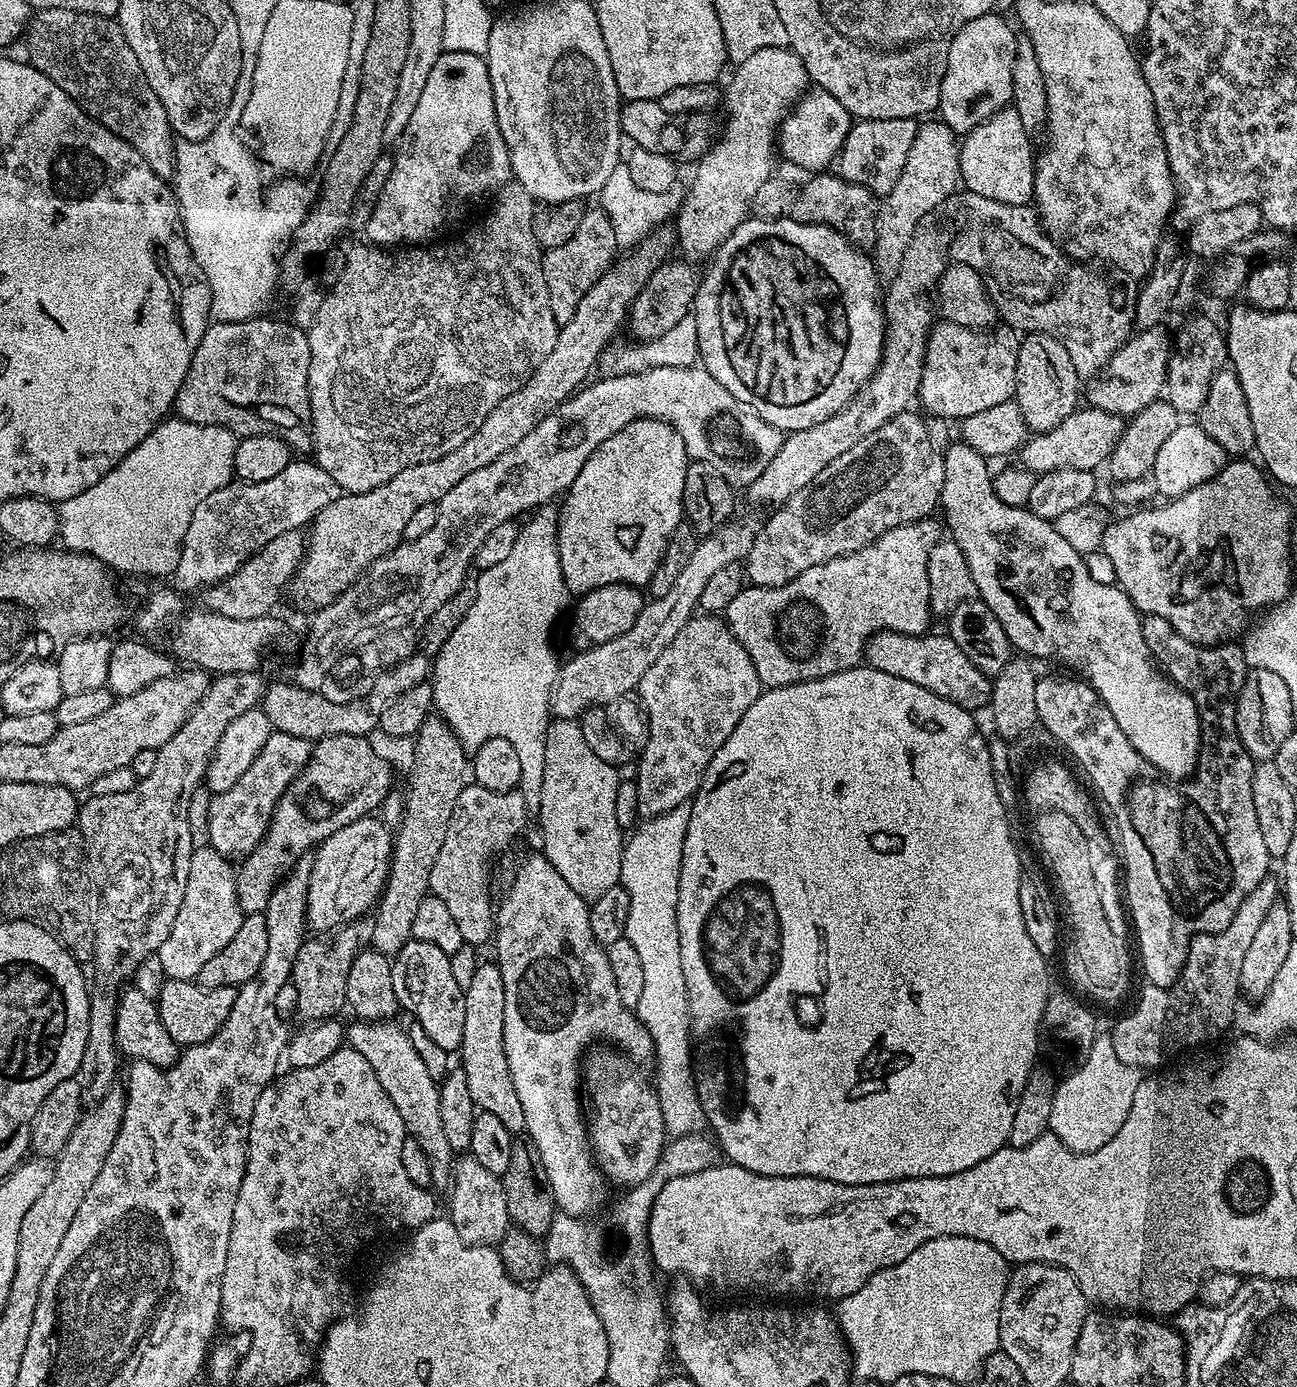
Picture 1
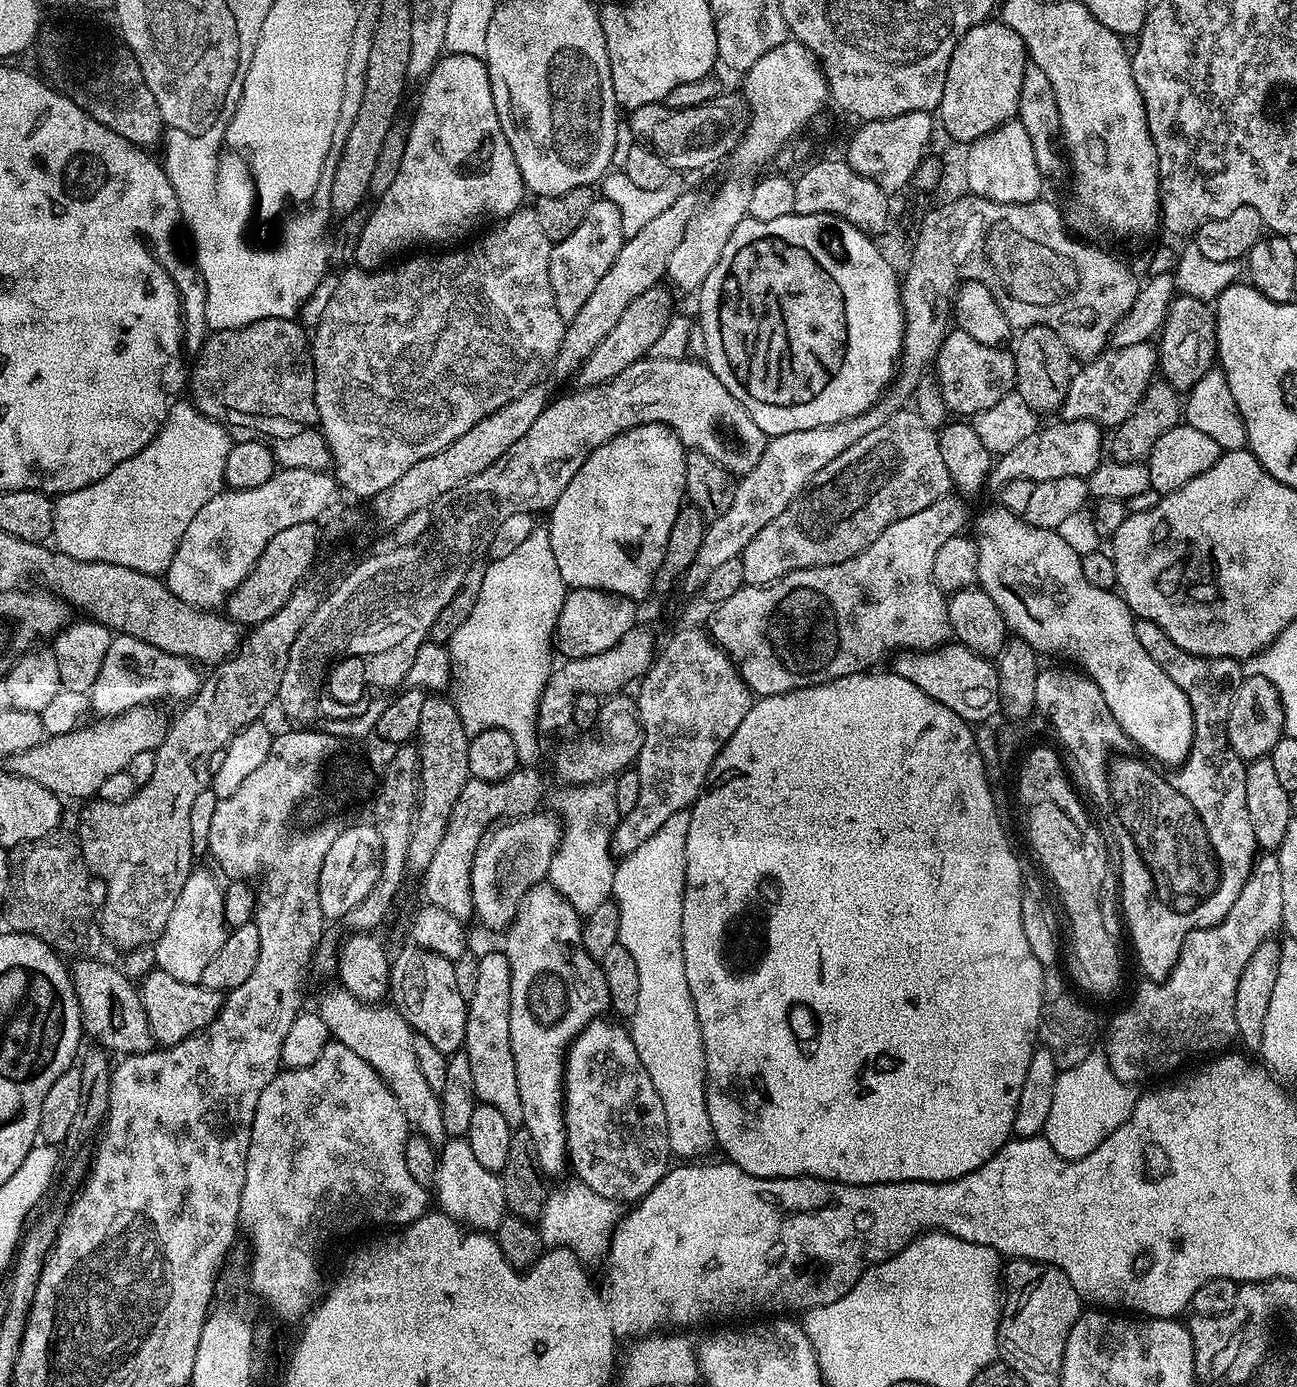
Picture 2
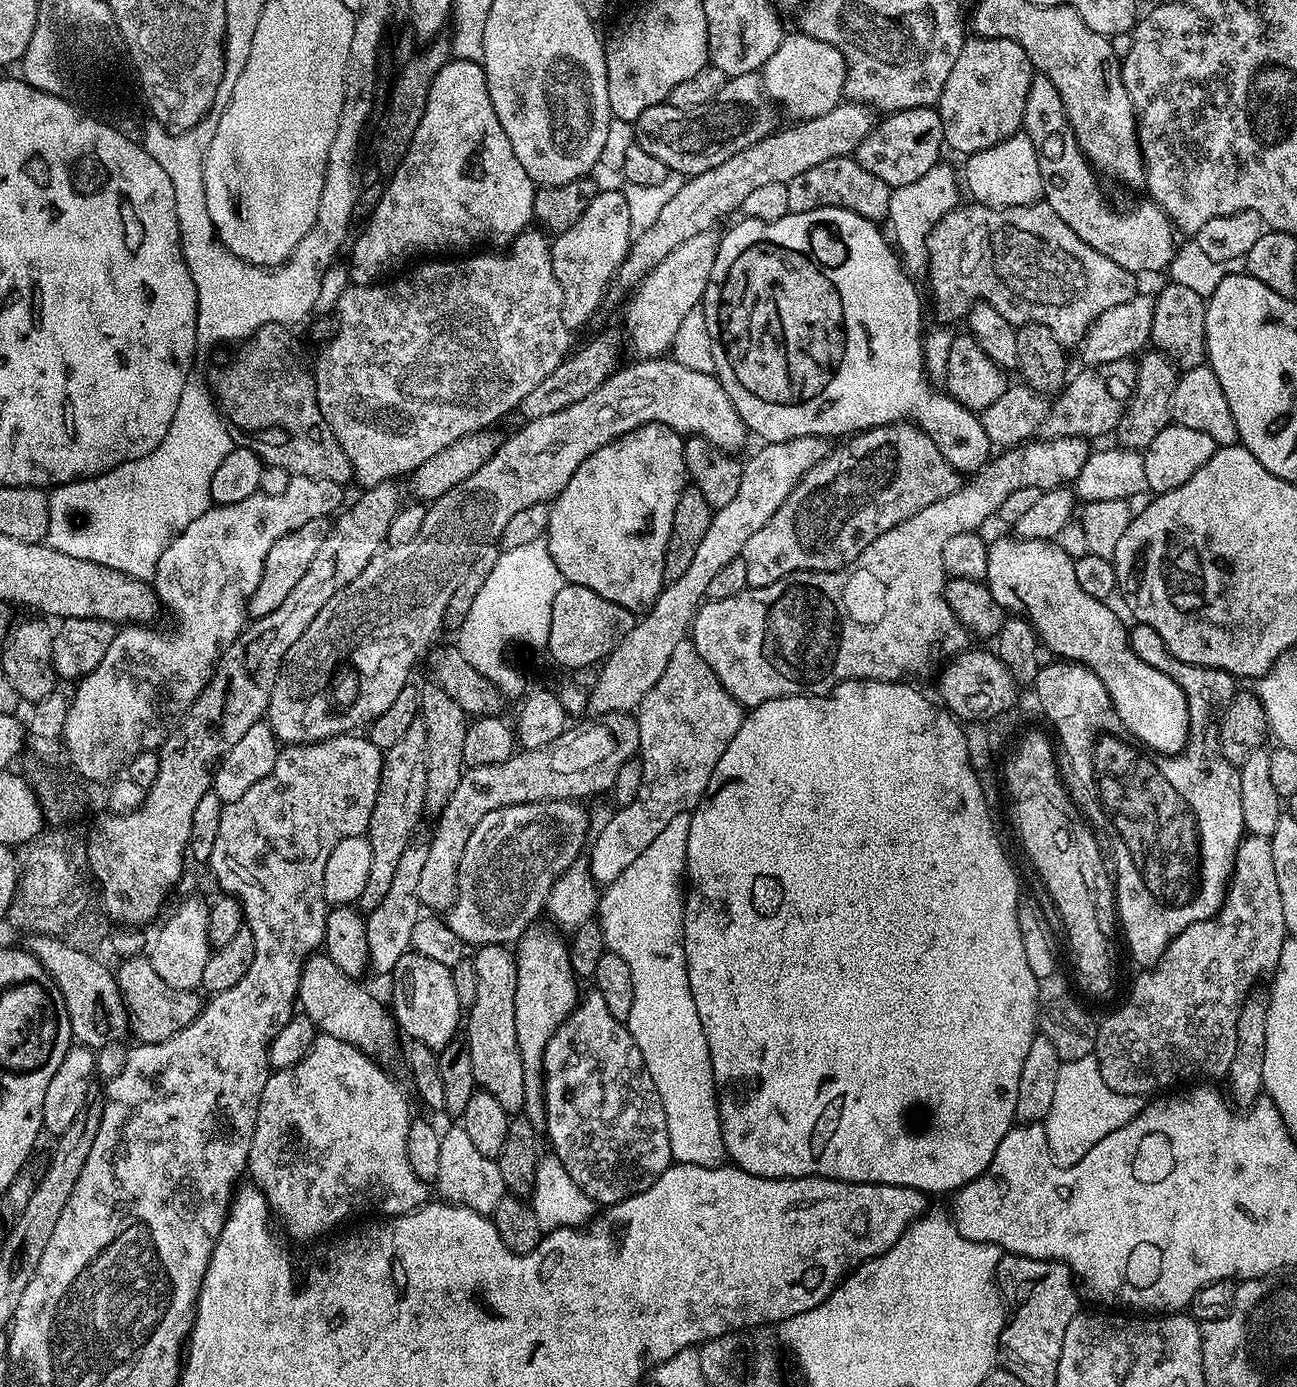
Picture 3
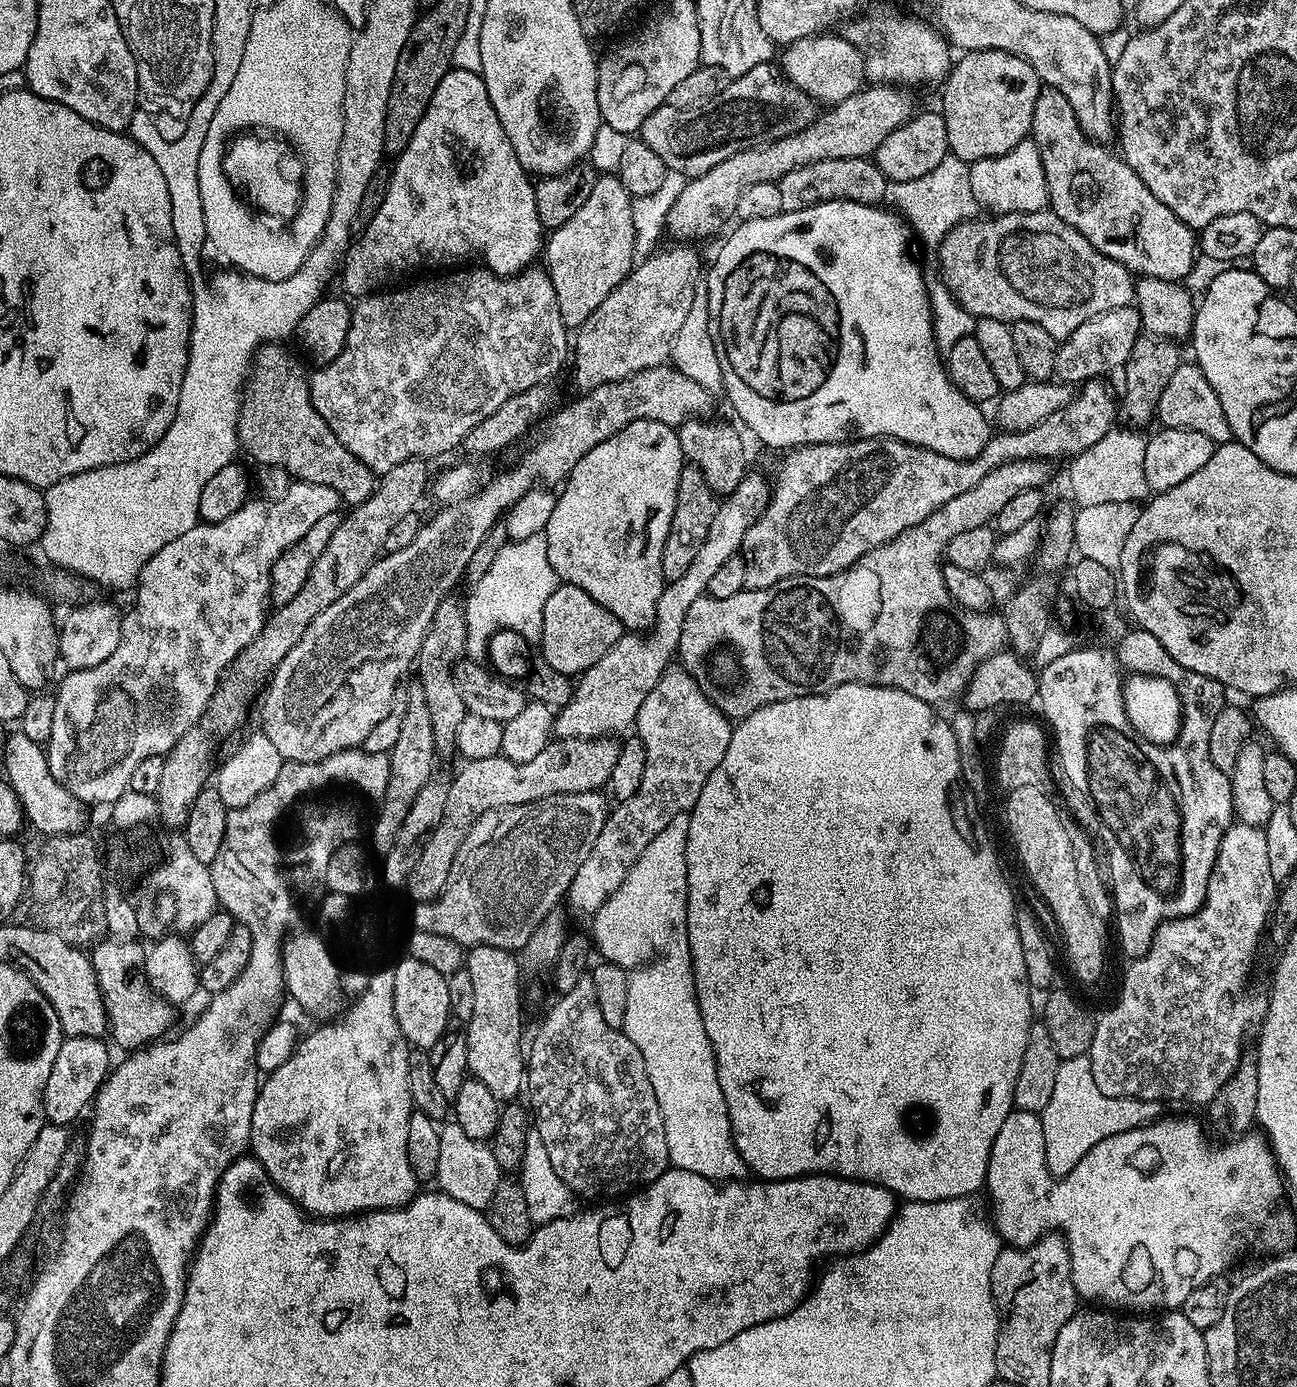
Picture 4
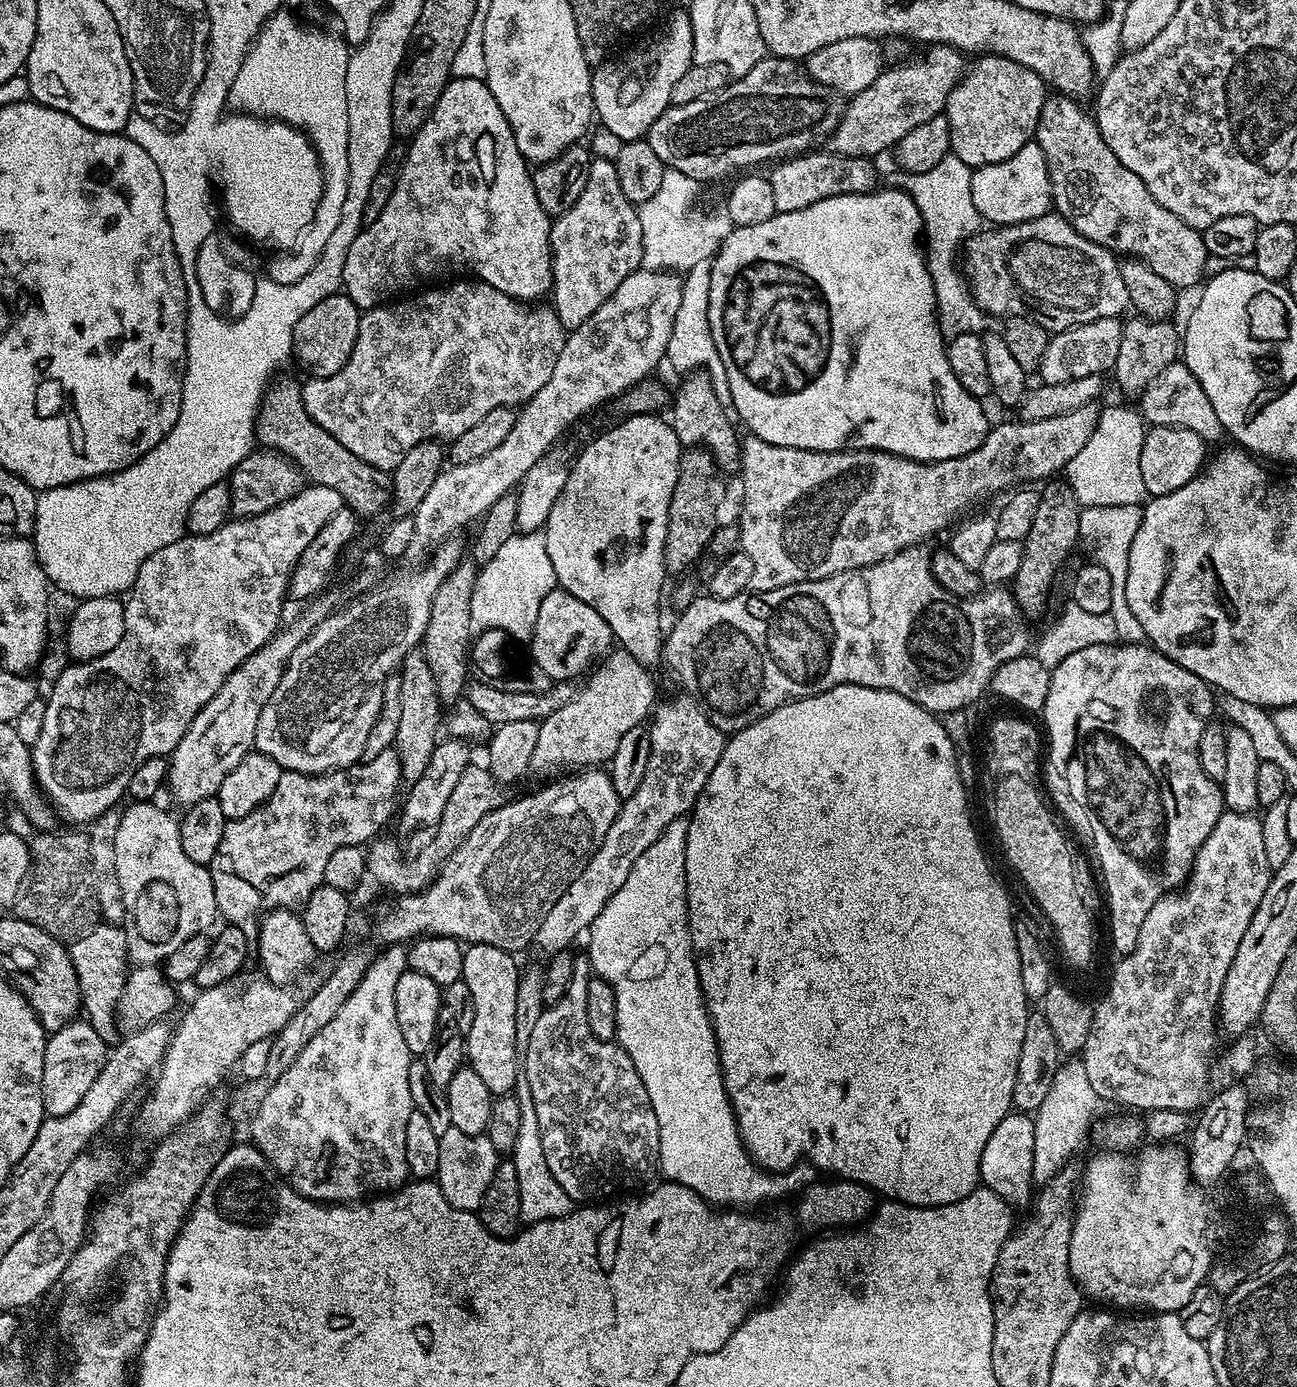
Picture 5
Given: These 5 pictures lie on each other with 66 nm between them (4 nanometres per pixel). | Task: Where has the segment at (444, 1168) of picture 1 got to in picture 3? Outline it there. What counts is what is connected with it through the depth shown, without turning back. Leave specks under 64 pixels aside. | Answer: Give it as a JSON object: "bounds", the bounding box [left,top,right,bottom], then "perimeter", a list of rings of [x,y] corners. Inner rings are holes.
{"bounds":[298,954,398,1062],"perimeter":[[[313,954],[300,970],[298,1004],[303,1015],[311,1018],[323,1035],[344,1040],[377,1061],[385,1062],[398,1052],[396,1021],[391,1011],[385,1005],[383,1008],[360,983],[359,979],[342,974],[327,954]]]}

